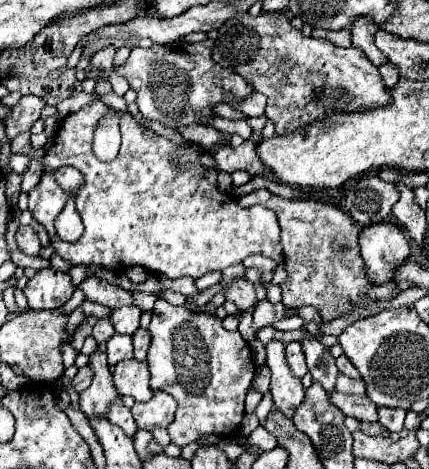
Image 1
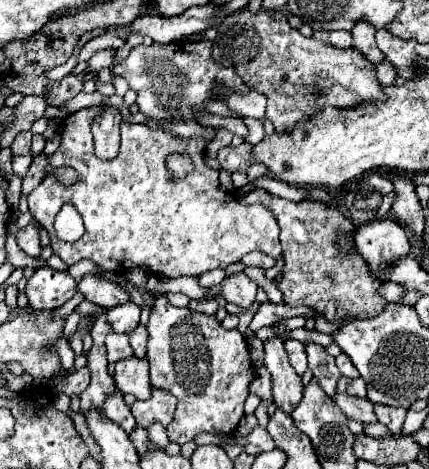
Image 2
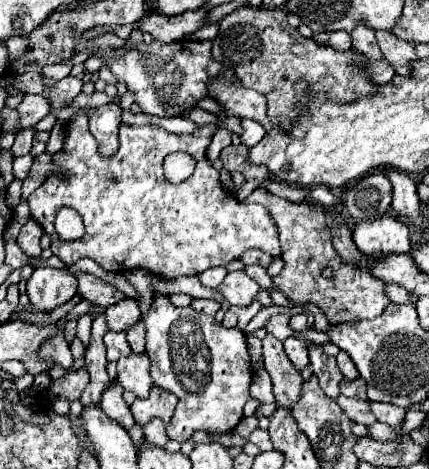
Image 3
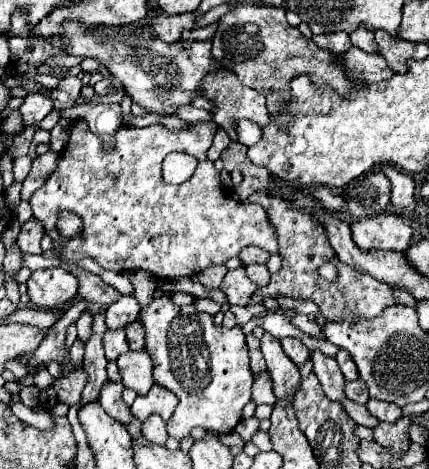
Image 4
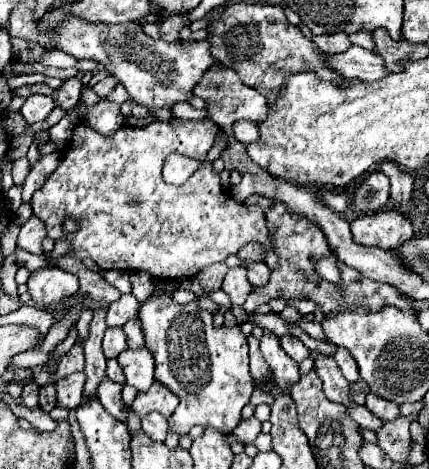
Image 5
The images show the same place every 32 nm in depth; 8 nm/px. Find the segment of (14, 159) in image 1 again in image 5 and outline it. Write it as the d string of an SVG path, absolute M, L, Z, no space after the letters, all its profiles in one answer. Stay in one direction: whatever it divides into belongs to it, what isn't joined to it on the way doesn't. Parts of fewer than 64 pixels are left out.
M18 158L18 160L14 162L14 168L12 168L14 184L22 184L24 178L28 176L28 172L30 172L30 162L28 162L28 158Z

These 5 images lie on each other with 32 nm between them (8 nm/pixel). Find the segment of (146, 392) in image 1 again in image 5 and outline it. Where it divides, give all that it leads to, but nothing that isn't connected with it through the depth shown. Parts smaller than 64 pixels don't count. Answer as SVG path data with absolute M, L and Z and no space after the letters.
M146 348L126 350L118 356L118 364L126 376L126 384L138 392L146 392L154 382L154 360Z

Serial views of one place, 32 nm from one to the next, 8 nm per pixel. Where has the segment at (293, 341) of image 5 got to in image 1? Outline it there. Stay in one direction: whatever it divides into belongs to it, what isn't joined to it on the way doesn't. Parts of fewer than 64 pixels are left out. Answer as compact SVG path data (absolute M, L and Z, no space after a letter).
M290 342L286 344L286 362L290 366L290 372L296 378L302 378L306 374L306 364L304 364L304 352L300 352L300 344L298 342Z

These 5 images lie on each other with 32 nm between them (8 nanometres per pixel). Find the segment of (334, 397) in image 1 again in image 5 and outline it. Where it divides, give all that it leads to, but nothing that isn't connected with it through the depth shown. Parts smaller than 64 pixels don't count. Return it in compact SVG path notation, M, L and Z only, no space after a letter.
M350 404L348 406L348 414L350 418L362 426L362 428L370 428L370 430L378 430L382 426L380 420L376 420L376 416L372 416L372 412L368 412L366 406L358 406L358 404Z

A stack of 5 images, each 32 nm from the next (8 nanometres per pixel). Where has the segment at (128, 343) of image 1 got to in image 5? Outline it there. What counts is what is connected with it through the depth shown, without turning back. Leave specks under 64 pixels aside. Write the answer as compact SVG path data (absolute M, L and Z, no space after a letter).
M108 328L108 330L106 330L106 334L104 334L102 348L104 348L106 358L118 358L118 354L120 354L120 352L128 350L124 330L122 330L122 328Z

